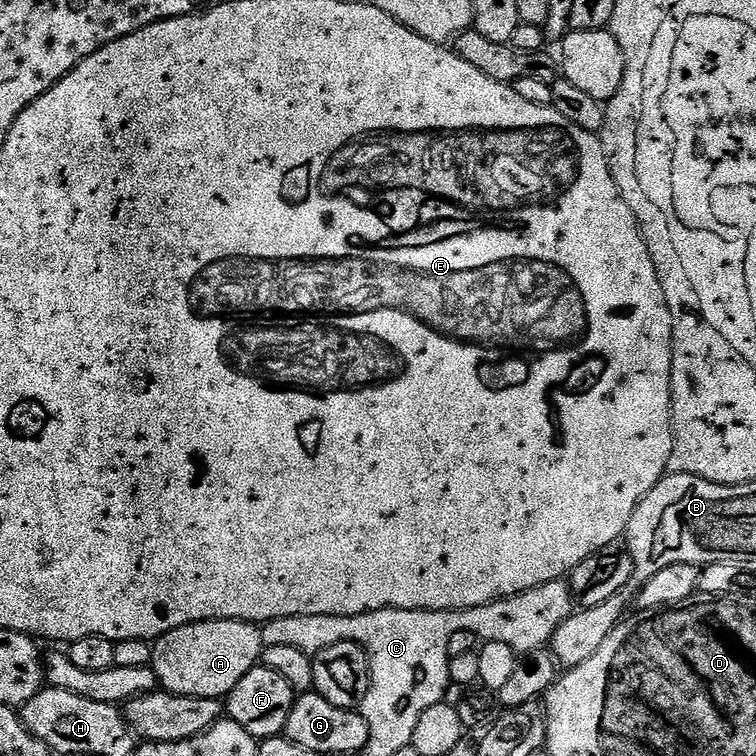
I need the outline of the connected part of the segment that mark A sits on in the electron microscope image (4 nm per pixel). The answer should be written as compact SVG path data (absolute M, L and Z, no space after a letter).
M207 620L178 626L152 644L152 663L159 687L175 696L226 698L251 668L261 663L265 649L260 628L244 620Z

